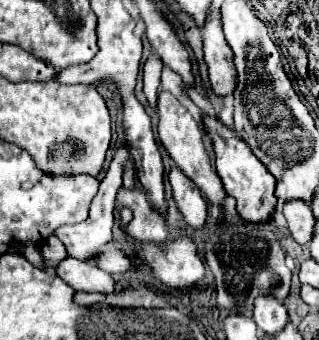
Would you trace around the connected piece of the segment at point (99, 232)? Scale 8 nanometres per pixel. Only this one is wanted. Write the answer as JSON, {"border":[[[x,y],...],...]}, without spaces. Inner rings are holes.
{"border":[[[126,147],[118,149],[112,163],[110,163],[110,169],[104,177],[104,181],[100,183],[100,189],[98,189],[98,195],[94,197],[92,201],[92,207],[90,207],[90,217],[84,221],[84,223],[78,223],[78,225],[62,225],[54,231],[54,235],[66,245],[66,251],[70,257],[76,257],[76,259],[82,259],[82,261],[92,261],[96,257],[96,249],[104,243],[108,243],[112,239],[112,227],[114,227],[114,199],[116,199],[116,193],[118,189],[122,187],[122,165],[124,161],[130,159],[130,153]]]}

